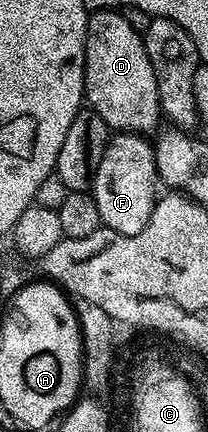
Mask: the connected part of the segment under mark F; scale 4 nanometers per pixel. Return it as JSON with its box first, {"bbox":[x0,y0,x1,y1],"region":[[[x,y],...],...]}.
{"bbox":[92,135,160,235],"region":[[[118,135],[111,138],[100,169],[96,169],[92,194],[96,209],[100,209],[102,226],[121,235],[135,235],[148,225],[154,207],[160,198],[158,166],[154,156],[154,143],[142,135]]]}

